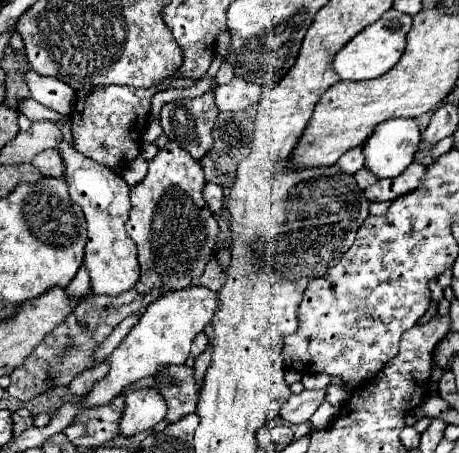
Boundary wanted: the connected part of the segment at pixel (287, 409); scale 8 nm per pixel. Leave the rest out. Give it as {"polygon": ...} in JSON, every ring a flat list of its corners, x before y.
{"polygon":[[303,390,301,394,291,394,291,398,281,406,279,416,289,424,301,424,307,422,323,402,325,390]]}

